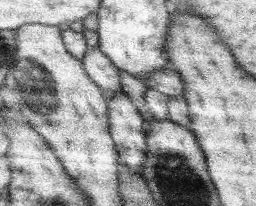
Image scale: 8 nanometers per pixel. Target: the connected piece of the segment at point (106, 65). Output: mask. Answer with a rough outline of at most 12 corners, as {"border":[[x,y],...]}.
{"border":[[87,48],[81,62],[89,80],[107,98],[121,94],[121,70]]}

